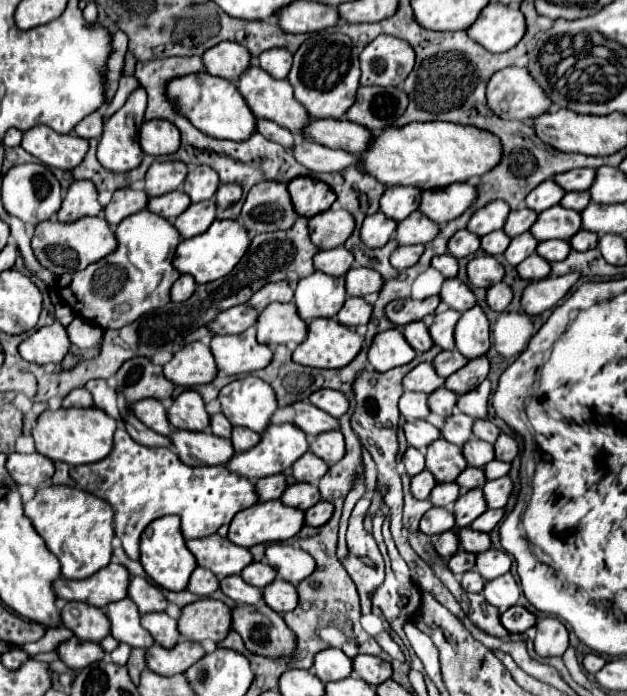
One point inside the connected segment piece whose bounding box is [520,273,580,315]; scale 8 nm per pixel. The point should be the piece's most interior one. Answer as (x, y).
(540, 295)

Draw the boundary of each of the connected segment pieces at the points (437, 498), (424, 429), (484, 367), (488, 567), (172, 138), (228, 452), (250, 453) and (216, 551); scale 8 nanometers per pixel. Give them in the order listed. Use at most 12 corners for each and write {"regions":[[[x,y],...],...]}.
{"regions":[[[436,483],[430,493],[434,507],[452,507],[460,487]],[[428,421],[404,425],[408,445],[418,451],[440,439]],[[486,357],[470,359],[446,377],[444,387],[462,395],[488,375]],[[498,549],[476,555],[474,569],[484,581],[508,573],[512,557]],[[166,119],[144,121],[140,147],[146,155],[172,155],[180,131]],[[206,431],[170,433],[186,465],[224,465],[230,439]],[[292,423],[268,425],[260,443],[226,463],[260,479],[286,471],[306,451]],[[218,533],[186,545],[220,579],[252,563],[248,549]]]}

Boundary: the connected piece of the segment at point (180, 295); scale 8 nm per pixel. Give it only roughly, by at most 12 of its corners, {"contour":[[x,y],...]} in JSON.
{"contour":[[180,275],[172,285],[172,301],[188,299],[196,289],[192,275]]}

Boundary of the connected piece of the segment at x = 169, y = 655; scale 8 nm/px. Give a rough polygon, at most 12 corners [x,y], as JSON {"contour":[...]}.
{"contour":[[180,639],[172,649],[146,649],[146,667],[158,675],[184,673],[206,651]]}

